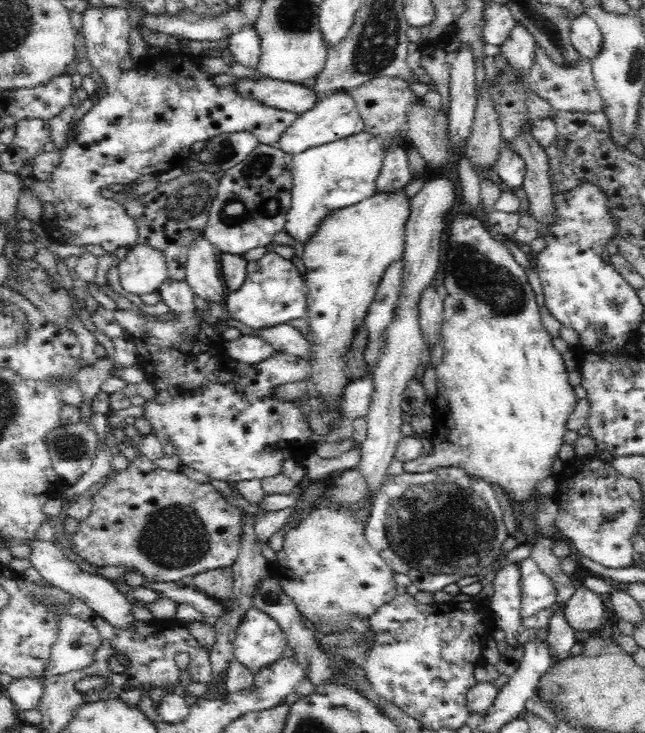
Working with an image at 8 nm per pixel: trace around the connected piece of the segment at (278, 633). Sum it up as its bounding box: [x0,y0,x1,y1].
[233,606,286,673]

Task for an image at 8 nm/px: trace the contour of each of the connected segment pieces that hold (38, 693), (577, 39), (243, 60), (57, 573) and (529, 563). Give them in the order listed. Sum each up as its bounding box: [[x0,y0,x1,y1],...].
[[6,672,48,712],[570,13,602,60],[227,26,261,69],[24,540,136,630],[520,558,557,619]]

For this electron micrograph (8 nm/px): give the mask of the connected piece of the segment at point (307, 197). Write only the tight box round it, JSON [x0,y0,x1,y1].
[286,131,384,245]

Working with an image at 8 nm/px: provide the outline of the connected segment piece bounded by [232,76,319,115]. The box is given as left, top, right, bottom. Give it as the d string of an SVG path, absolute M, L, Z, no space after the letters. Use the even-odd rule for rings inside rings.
M244 78L236 80L233 88L243 98L258 100L270 108L303 114L319 102L319 96L312 87L300 83L274 81L270 78Z

